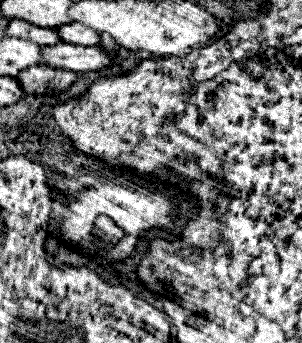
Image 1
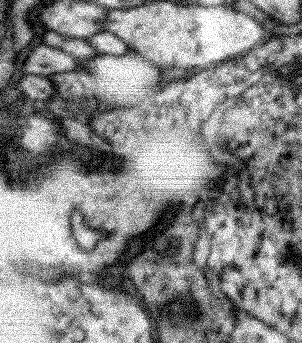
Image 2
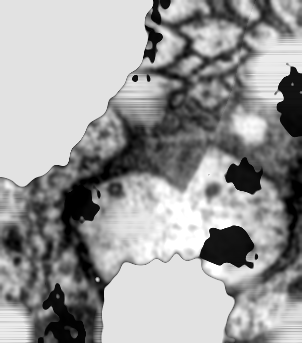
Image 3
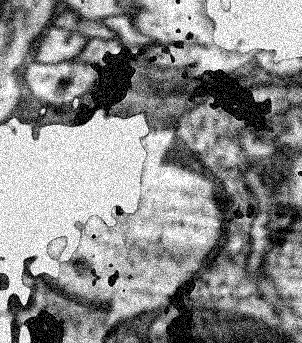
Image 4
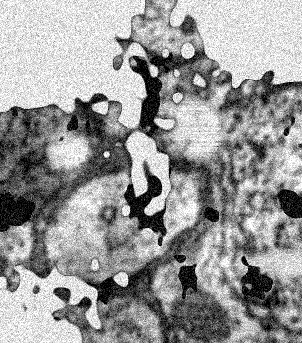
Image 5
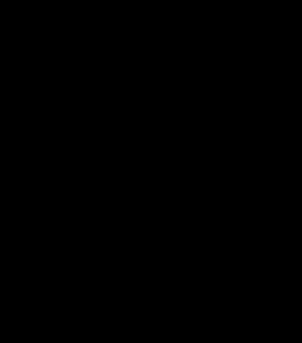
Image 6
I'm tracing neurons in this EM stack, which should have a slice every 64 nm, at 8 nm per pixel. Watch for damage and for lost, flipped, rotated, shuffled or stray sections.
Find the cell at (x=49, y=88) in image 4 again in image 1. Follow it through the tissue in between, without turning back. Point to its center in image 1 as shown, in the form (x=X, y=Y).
(x=1, y=92)

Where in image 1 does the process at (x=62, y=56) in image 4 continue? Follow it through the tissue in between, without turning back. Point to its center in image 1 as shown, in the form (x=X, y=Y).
(x=9, y=56)

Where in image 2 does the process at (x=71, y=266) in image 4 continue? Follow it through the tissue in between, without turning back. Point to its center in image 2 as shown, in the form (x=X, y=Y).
(x=125, y=203)

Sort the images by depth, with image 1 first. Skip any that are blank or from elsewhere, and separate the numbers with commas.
1, 2, 5, 3, 4

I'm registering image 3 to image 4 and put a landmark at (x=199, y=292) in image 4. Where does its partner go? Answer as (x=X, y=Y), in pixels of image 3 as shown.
(x=78, y=291)

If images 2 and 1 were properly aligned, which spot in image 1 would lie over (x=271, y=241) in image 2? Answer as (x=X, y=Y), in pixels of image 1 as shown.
(x=301, y=248)

